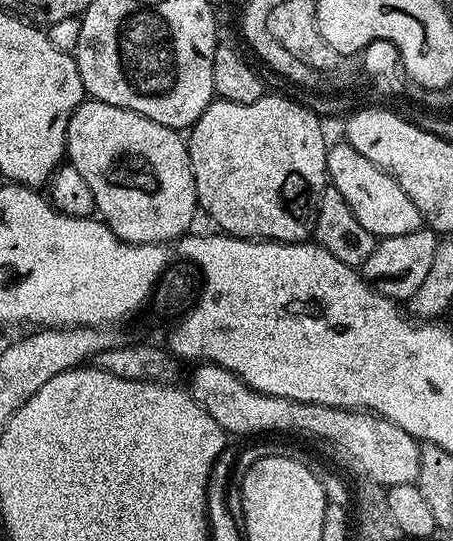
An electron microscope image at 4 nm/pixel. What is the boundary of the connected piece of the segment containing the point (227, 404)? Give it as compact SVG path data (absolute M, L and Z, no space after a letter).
M200 362L186 383L187 391L218 422L225 433L232 432L309 432L320 440L337 444L374 484L390 489L403 484L416 484L420 479L421 445L402 426L367 410L331 408L321 404L303 404L255 392L235 374L217 364Z

